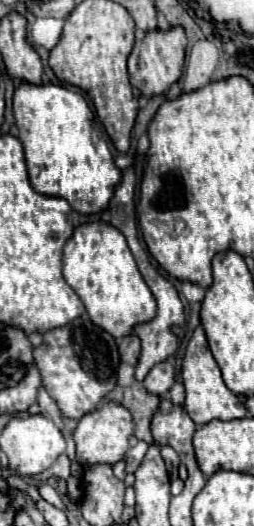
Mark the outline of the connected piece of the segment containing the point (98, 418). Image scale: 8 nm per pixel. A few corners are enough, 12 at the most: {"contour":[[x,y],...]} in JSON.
{"contour":[[109,401],[79,419],[77,463],[113,465],[129,449],[133,417]]}

